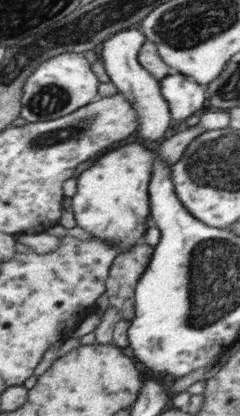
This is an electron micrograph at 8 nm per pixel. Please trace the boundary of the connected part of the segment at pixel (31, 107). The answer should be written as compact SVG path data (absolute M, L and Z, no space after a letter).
M68 52L45 60L24 81L20 117L32 122L62 118L98 97L99 78L81 53Z

